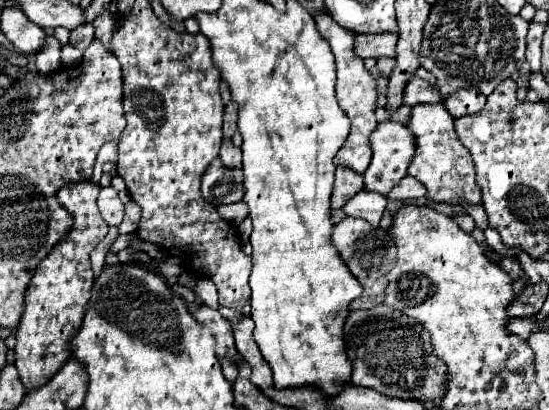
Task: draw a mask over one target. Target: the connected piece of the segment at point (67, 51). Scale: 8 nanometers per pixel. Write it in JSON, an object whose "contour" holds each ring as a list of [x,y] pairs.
{"contour":[[[69,43],[62,47],[61,64],[63,67],[70,67],[82,60],[82,51]]]}

